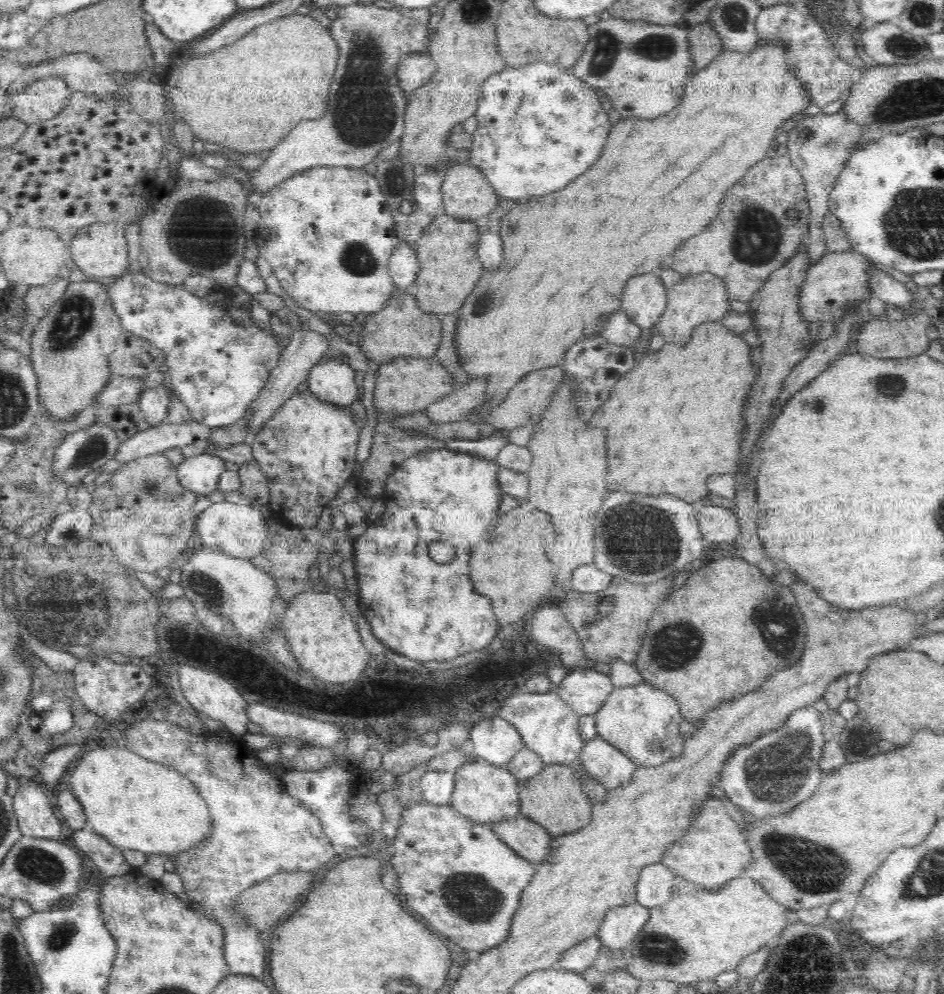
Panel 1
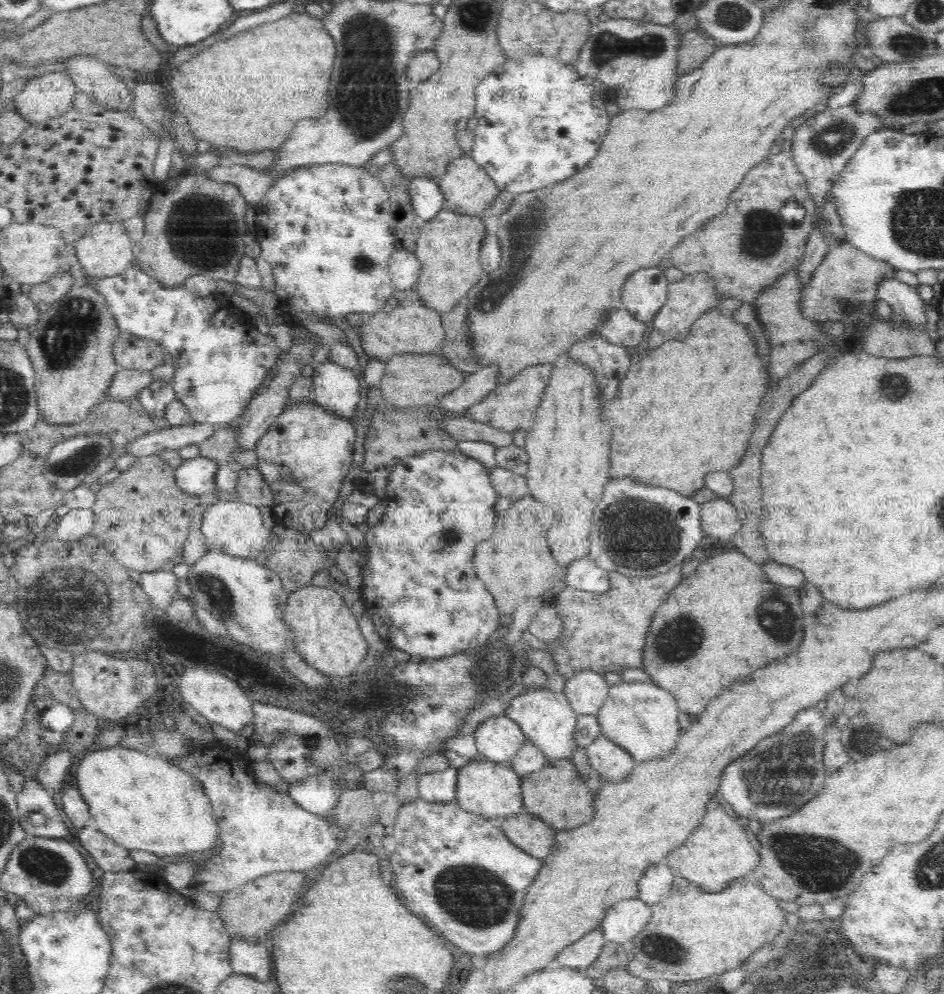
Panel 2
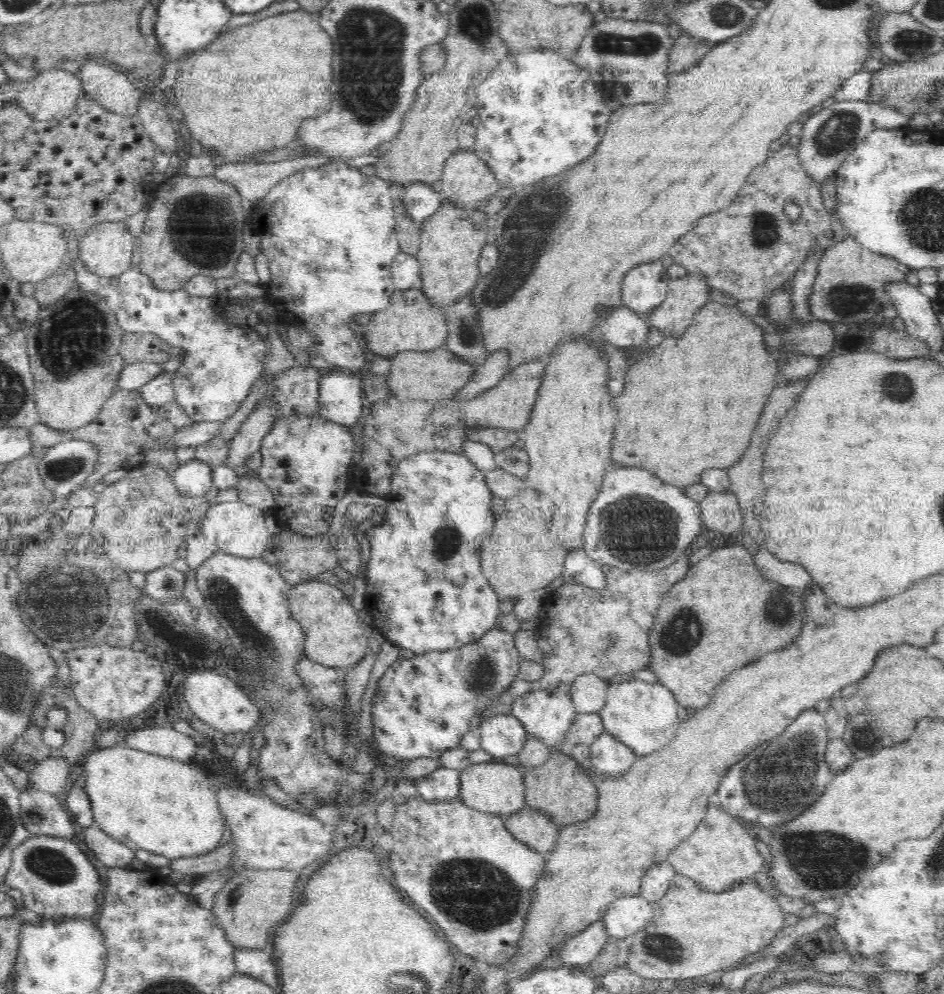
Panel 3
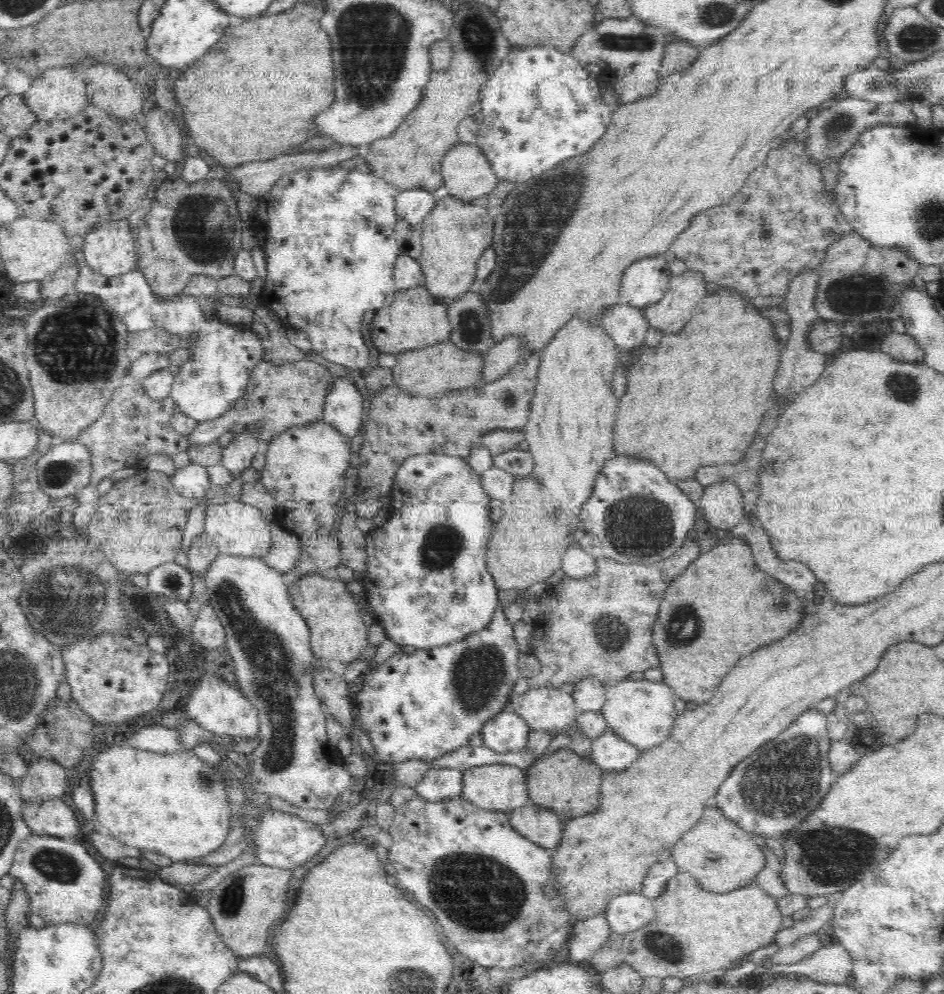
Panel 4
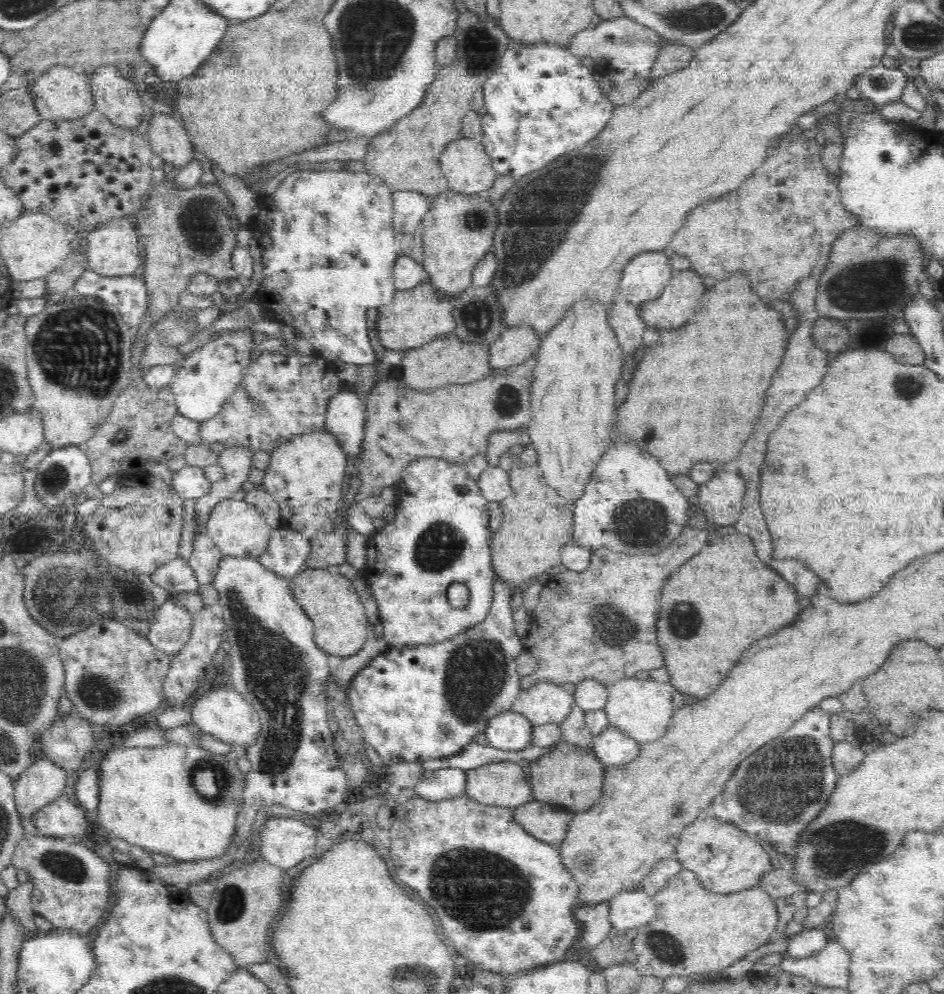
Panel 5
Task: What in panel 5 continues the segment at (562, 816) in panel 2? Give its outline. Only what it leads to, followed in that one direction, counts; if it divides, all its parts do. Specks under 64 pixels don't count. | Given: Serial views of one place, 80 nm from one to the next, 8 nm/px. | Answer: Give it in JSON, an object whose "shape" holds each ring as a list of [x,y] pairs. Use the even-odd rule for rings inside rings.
{"shape":[[[558,741],[549,752],[530,763],[532,800],[567,809],[572,814],[582,813],[598,802],[604,784],[606,765],[596,758],[592,747],[579,748],[567,741]]]}

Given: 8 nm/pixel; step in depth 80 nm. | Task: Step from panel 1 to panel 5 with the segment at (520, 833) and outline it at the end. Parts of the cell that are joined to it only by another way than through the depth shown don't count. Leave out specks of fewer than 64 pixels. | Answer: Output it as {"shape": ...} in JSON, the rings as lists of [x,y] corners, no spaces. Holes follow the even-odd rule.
{"shape":[[[531,800],[514,808],[514,822],[542,842],[558,847],[574,814],[567,809]]]}

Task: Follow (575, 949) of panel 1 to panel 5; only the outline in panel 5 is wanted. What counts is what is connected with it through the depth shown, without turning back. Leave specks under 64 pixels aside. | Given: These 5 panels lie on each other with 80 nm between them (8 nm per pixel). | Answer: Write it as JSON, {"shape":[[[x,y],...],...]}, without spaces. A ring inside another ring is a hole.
{"shape":[[[609,901],[594,905],[578,905],[574,908],[573,914],[582,927],[578,938],[580,950],[590,952],[603,942],[612,930],[609,921]]]}

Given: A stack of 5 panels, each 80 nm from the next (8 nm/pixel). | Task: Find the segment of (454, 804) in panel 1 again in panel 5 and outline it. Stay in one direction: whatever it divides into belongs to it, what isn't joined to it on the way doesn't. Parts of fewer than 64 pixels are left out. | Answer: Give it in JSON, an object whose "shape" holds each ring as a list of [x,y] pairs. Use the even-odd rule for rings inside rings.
{"shape":[[[494,762],[477,769],[465,771],[466,784],[464,794],[480,804],[515,808],[532,800],[532,789],[526,780],[527,769],[516,762]]]}

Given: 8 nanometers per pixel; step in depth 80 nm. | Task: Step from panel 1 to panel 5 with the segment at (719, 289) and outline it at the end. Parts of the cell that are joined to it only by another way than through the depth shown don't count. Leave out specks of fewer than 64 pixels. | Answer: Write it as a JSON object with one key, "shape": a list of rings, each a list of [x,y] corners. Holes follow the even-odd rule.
{"shape":[[[690,268],[675,272],[658,298],[639,305],[638,315],[647,325],[659,330],[680,328],[694,314],[696,302],[706,292],[702,282]]]}

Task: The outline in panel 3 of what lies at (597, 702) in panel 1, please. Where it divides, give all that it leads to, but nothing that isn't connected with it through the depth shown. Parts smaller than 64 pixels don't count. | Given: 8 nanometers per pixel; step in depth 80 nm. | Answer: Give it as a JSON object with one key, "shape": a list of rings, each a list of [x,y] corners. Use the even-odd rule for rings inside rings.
{"shape":[[[578,675],[570,684],[569,695],[579,713],[598,713],[605,705],[609,683],[599,676]]]}

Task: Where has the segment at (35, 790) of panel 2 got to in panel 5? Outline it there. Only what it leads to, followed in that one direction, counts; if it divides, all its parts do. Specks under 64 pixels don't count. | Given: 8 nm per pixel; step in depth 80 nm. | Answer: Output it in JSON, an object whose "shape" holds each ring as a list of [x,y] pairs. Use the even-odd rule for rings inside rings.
{"shape":[[[64,794],[33,814],[33,833],[45,837],[75,839],[88,827],[86,809],[74,804]]]}

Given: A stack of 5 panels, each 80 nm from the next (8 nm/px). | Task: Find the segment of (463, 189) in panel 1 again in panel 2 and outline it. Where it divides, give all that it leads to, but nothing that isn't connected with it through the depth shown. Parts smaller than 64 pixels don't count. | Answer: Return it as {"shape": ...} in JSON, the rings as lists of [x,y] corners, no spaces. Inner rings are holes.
{"shape":[[[470,154],[450,162],[445,174],[436,181],[445,199],[443,208],[459,215],[481,216],[484,210],[492,206],[499,194],[498,186]]]}

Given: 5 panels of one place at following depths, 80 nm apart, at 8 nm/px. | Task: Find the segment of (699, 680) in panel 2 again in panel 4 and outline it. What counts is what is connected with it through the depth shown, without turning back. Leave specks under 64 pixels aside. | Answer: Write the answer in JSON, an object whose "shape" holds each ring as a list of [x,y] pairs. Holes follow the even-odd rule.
{"shape":[[[736,535],[733,540],[719,544],[709,552],[701,554],[685,572],[674,578],[674,582],[664,594],[652,634],[659,660],[658,667],[663,674],[663,684],[670,687],[678,698],[696,704],[704,704],[714,696],[720,680],[736,666],[740,658],[758,650],[758,646],[774,644],[786,634],[794,632],[802,618],[802,604],[798,600],[798,594],[792,594],[782,582],[756,570],[758,566],[752,550],[742,536]],[[722,614],[726,616],[726,622],[718,626]]]}

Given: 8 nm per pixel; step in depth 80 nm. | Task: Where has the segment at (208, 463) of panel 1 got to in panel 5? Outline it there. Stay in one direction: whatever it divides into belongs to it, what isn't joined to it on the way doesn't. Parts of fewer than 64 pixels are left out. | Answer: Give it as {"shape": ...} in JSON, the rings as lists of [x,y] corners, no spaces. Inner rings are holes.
{"shape":[[[186,465],[173,473],[172,486],[183,499],[202,498],[210,492],[211,484],[200,467]]]}

